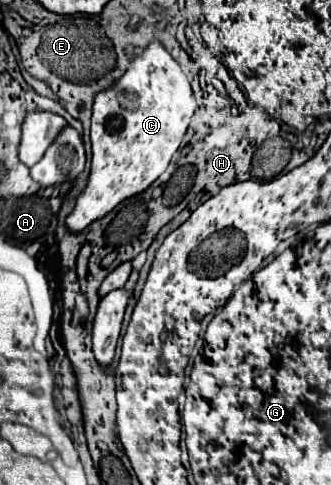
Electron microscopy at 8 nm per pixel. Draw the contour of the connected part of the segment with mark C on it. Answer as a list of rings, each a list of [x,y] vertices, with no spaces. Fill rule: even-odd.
[[[151,42],[145,52],[129,64],[125,76],[117,80],[117,92],[113,86],[95,96],[91,174],[85,190],[77,198],[75,210],[67,216],[69,230],[87,230],[93,220],[103,218],[119,202],[145,192],[165,172],[171,156],[181,146],[193,112],[195,100],[181,66],[161,42]]]

